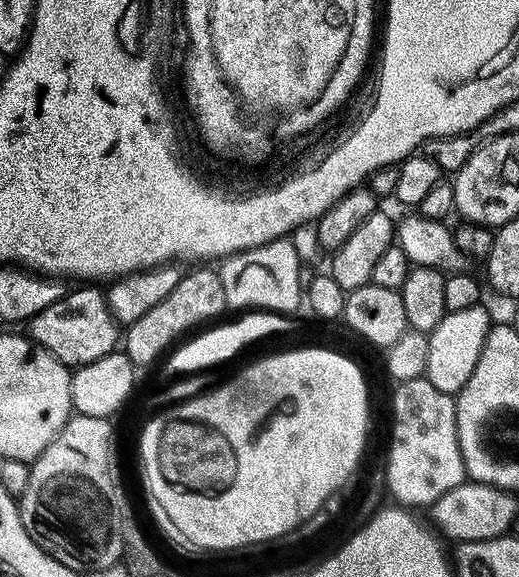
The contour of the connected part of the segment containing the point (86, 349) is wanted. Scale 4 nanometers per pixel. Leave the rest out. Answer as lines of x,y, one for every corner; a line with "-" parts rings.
92,284
81,286
84,286
81,290
69,289
63,298
50,304
50,308
42,308
42,312
29,318
26,323
27,337
46,348
46,352
69,368
85,366
113,353
122,338
121,327
110,312
105,291
95,290

